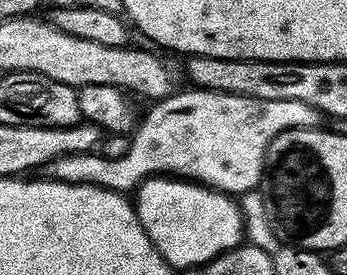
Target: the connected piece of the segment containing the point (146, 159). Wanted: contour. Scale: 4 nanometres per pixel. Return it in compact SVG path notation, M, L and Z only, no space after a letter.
M206 88L190 91L180 90L169 98L154 101L144 116L142 113L125 154L104 156L98 151L65 154L44 164L42 175L62 184L88 184L120 194L134 193L152 176L190 180L228 194L253 192L263 178L269 142L285 130L313 128L321 120L317 109L305 106L305 102L277 102L209 92Z

